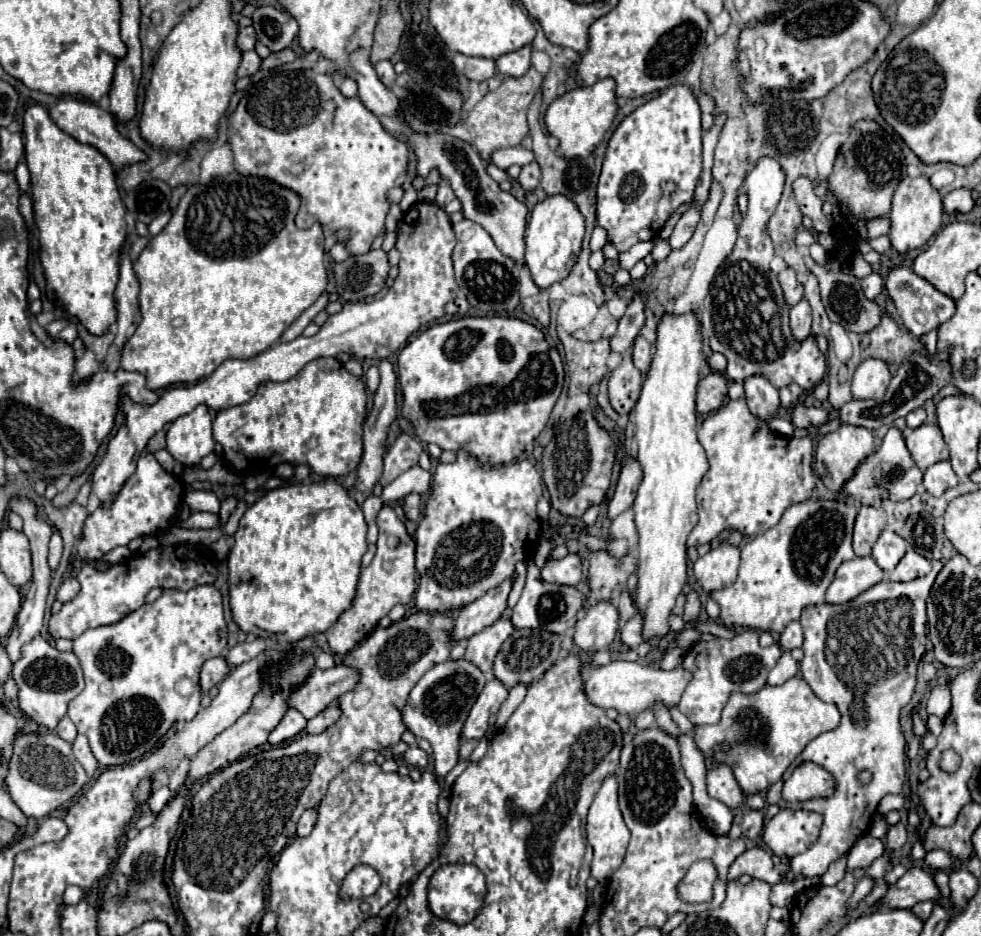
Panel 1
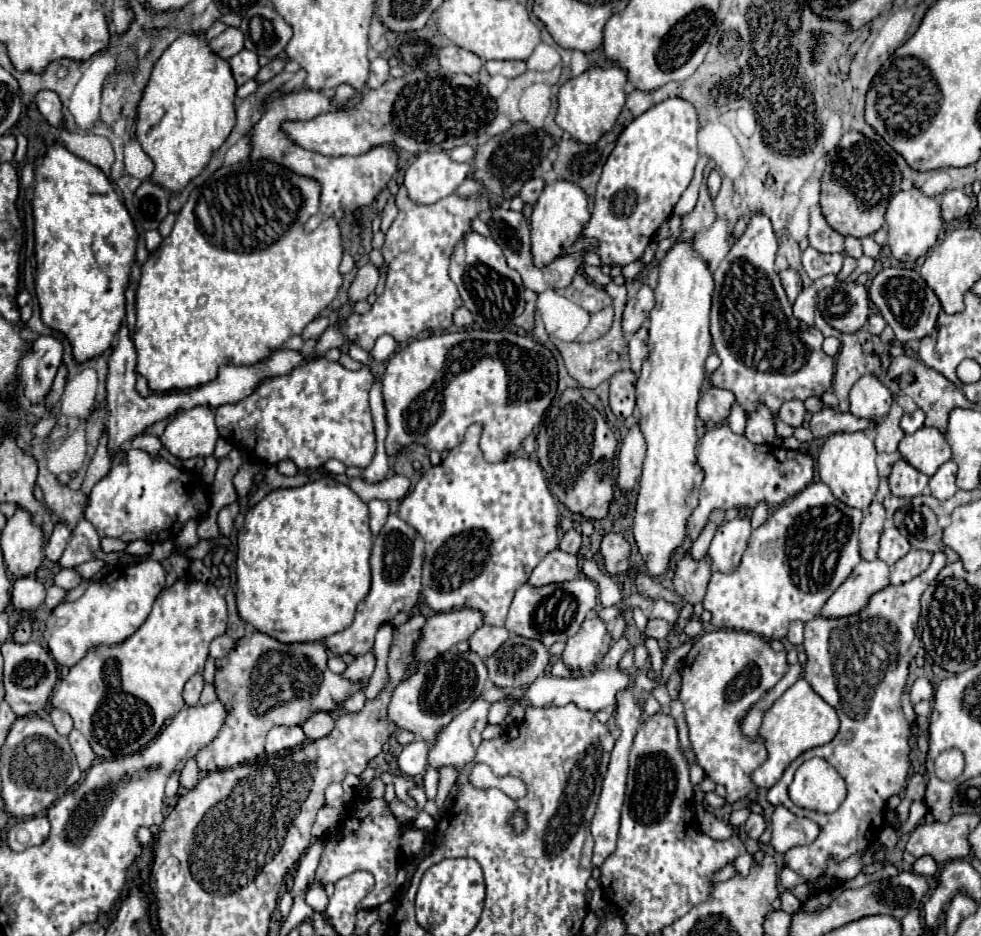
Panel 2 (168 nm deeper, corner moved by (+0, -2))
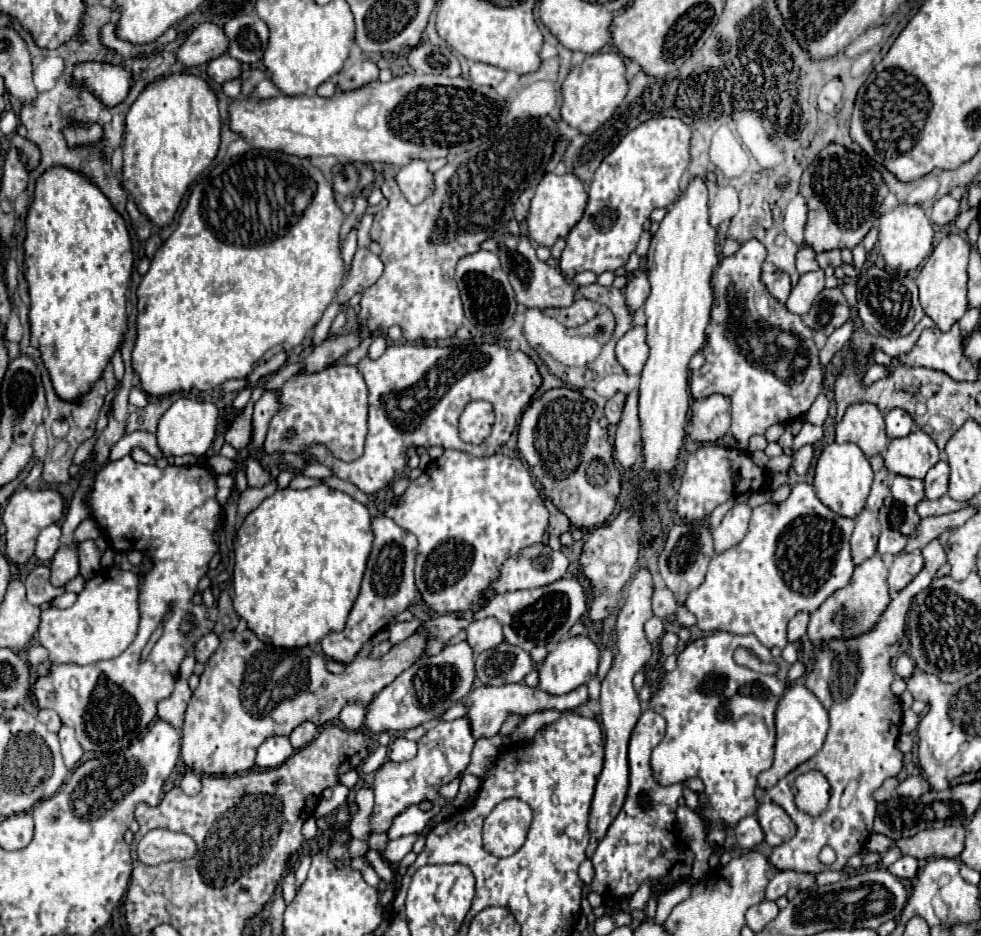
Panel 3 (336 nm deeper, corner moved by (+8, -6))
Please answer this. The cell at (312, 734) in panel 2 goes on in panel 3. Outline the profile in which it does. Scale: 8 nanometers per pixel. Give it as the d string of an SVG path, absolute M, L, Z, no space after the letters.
M306 721L306 723L298 725L298 727L292 731L292 735L290 735L290 743L292 743L294 749L300 749L300 747L308 745L308 743L316 737L316 733L318 733L316 725L310 723L310 721Z

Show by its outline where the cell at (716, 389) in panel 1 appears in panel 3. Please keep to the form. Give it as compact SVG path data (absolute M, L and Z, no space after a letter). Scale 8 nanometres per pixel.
M710 395L706 399L698 399L692 405L690 417L690 431L688 435L694 441L716 441L724 437L730 429L730 399L724 395Z

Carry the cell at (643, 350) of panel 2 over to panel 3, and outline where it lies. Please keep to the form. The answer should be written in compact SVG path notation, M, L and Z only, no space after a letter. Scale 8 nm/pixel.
M646 327L630 329L616 343L616 359L624 367L628 375L640 375L644 363L648 361L648 343L646 343Z

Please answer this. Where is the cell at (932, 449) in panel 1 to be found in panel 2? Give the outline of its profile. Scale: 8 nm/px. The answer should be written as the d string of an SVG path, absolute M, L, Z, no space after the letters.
M922 427L912 435L904 435L898 451L906 463L930 477L950 459L950 445L936 427Z

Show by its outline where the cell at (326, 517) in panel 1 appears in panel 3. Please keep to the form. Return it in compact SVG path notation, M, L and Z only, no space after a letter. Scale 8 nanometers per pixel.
M316 485L304 491L280 489L266 497L242 523L234 537L234 611L264 643L274 647L316 645L326 633L342 631L358 597L366 559L372 549L368 509L342 491Z

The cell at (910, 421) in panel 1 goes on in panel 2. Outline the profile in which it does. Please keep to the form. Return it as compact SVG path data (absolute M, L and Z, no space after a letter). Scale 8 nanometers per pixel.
M916 409L910 415L902 415L902 419L900 419L900 427L904 429L904 433L914 433L922 425L924 425L924 411L920 411L920 409Z

